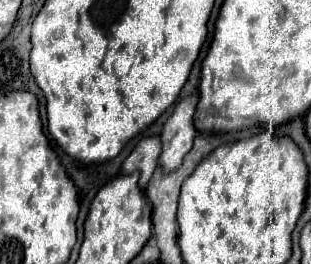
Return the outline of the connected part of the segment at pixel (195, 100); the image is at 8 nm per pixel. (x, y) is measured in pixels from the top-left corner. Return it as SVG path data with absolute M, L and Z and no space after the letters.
M199 94L185 96L169 116L169 120L163 126L161 142L163 152L159 156L159 164L165 170L175 170L183 162L183 156L191 150L193 140L197 136L197 130L193 126L193 114L199 104Z

